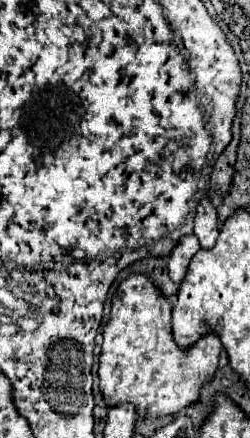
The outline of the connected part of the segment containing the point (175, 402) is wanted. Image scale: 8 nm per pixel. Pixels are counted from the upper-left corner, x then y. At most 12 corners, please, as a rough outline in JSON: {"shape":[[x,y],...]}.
{"shape":[[150,278],[118,286],[98,362],[140,418],[200,400],[222,344],[182,350]]}

